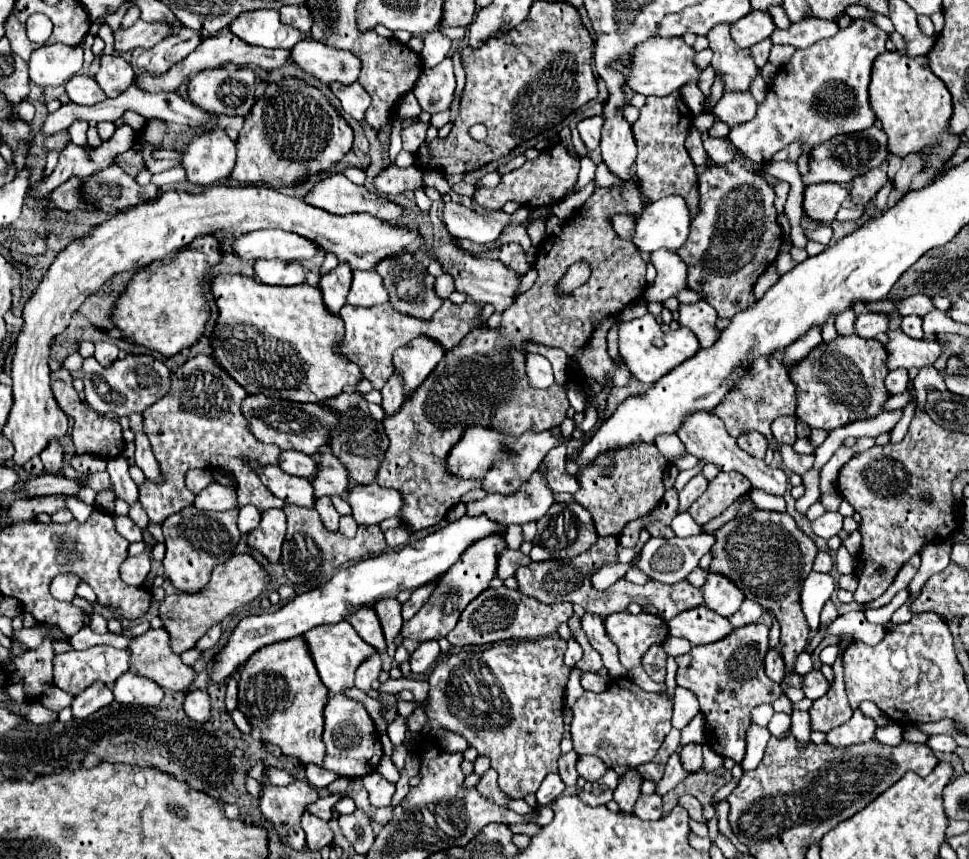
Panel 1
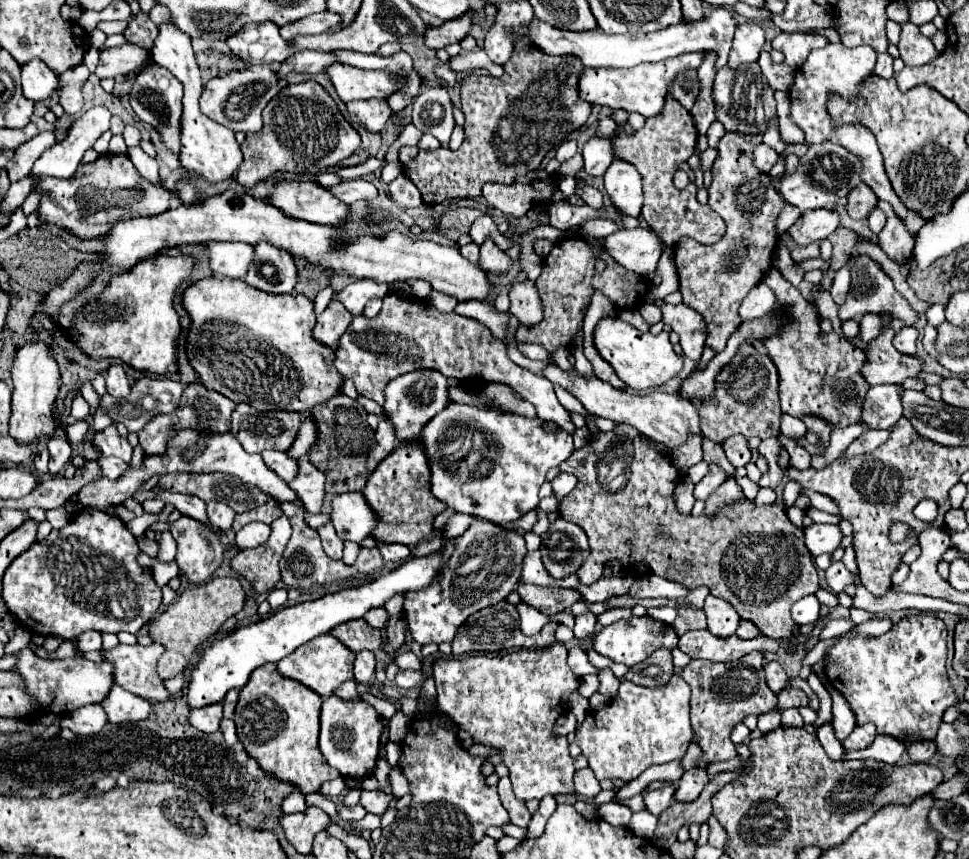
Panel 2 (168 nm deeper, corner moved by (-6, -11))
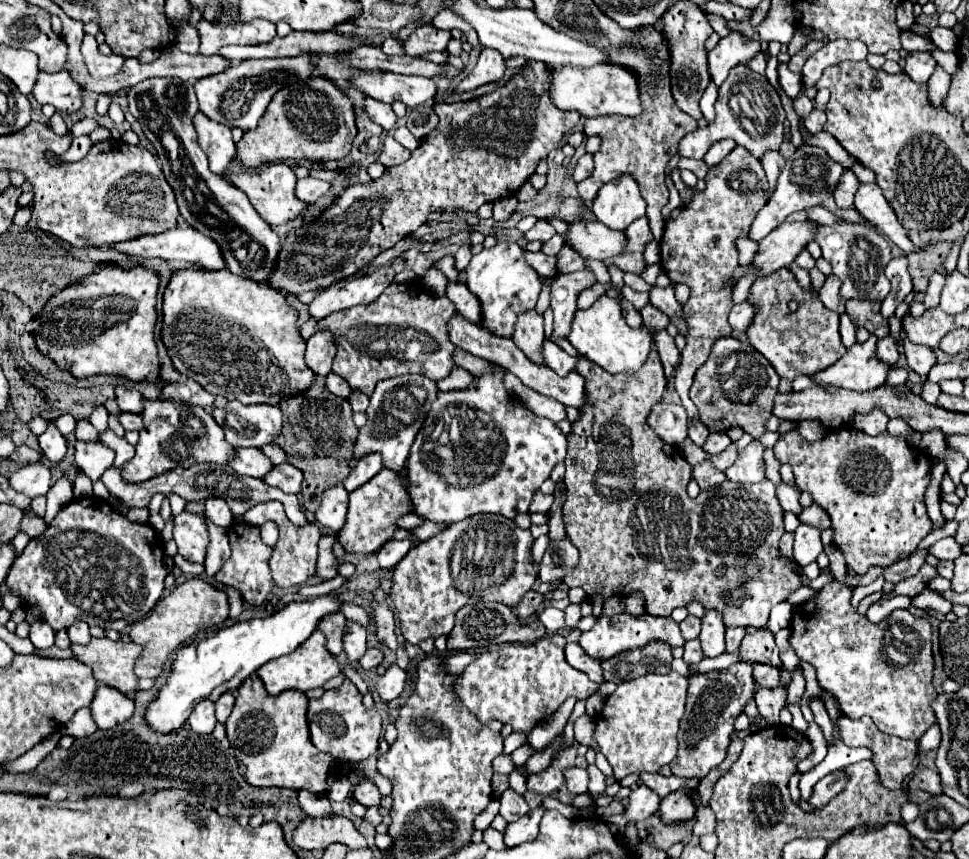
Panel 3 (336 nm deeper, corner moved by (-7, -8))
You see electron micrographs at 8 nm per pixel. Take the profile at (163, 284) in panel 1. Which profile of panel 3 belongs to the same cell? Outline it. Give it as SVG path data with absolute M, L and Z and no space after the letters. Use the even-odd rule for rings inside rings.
M104 265L96 273L74 281L60 293L52 295L44 309L32 319L32 335L38 351L56 363L60 371L70 371L76 379L92 375L120 375L130 381L144 381L158 375L158 355L154 345L158 275L144 267L124 271L116 265Z

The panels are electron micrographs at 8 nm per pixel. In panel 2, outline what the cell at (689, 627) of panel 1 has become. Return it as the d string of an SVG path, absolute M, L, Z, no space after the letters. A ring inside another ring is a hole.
M709 628L691 630L679 638L679 650L683 650L691 658L701 658L701 660L711 660L711 662L739 660L741 656L753 650L775 652L777 646L779 646L779 640L765 638L765 636L759 636L753 640L741 640L735 634L727 638L717 638L715 634L709 632Z

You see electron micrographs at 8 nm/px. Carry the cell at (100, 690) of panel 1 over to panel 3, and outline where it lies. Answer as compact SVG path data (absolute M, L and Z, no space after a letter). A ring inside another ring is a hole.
M84 707L84 709L76 711L76 713L74 713L74 717L70 719L70 723L62 725L62 729L60 729L60 731L62 731L62 735L72 735L72 737L76 737L76 739L92 735L92 733L96 731L96 723L92 721L90 709L88 709L88 707Z

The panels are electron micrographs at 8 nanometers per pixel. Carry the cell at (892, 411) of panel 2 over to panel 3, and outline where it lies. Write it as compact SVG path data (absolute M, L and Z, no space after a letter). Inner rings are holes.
M874 409L874 411L868 413L868 415L854 415L854 417L850 419L850 423L852 423L856 429L860 429L860 431L864 431L864 433L868 433L868 435L880 435L880 433L884 433L888 421L890 421L888 415L886 415L884 411L880 411L880 409Z

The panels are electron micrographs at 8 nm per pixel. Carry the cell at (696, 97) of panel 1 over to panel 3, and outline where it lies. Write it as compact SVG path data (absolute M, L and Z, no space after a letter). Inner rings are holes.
M676 1L674 7L668 9L662 17L662 29L666 35L666 41L670 45L670 55L672 55L672 65L670 65L670 77L672 77L672 95L676 99L676 105L688 113L692 119L702 119L700 113L700 97L706 91L710 77L708 77L708 63L706 63L706 49L704 43L712 33L712 27L706 19L706 13L700 11L696 5L688 1Z

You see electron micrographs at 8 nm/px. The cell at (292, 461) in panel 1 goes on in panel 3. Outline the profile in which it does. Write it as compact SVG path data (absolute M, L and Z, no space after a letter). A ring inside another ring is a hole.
M234 449L234 457L228 461L228 465L248 477L264 477L268 469L272 469L270 459L260 451L260 449Z

